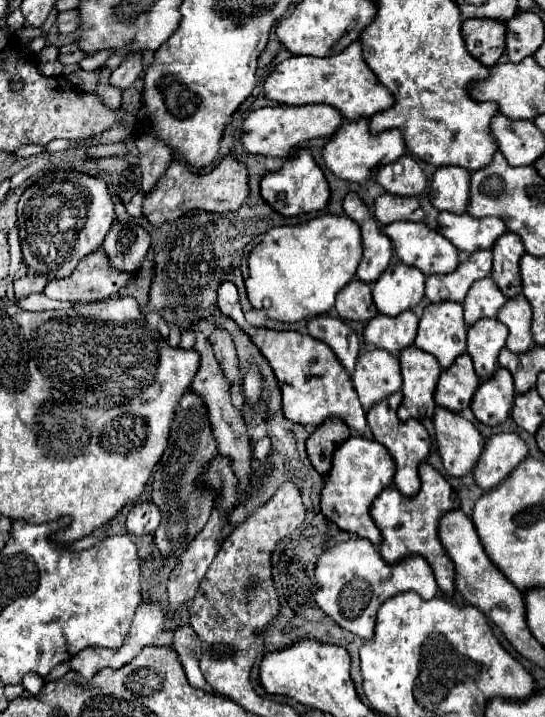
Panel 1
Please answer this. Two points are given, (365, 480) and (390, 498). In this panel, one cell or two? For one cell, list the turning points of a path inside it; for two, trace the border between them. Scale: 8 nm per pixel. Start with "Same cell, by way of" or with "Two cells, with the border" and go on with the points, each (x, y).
Two cells, with the border (379, 547), (382, 535), (376, 523), (372, 520), (370, 506), (384, 488), (393, 485)

